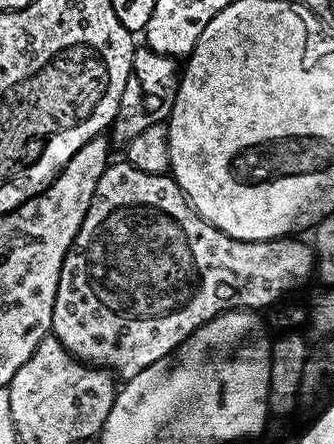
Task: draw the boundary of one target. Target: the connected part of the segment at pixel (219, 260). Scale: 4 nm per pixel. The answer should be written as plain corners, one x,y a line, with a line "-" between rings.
124,160
116,162
106,166
103,176
99,176
99,184
95,184
95,196
91,196
91,208
87,208
87,216
83,216
83,224
79,228
77,239
73,241
63,260
63,268
59,272
59,288
55,292
52,337
61,341
68,354
73,355
80,362
100,366
102,370
112,372
121,380
134,378
139,376
139,372
143,372
143,368
170,357
178,346
183,345
200,326
207,324
211,319
218,318
227,310
244,308
250,312
257,312
260,311
260,306
270,305
269,307
272,307
289,296
284,296
284,294
291,293
296,286
303,285
312,274
315,274
314,247
310,243
308,246
307,243
300,242
300,237
235,240
219,228
215,228
207,220
203,220
203,216
195,212
192,204
185,199
185,194
179,188
179,184
168,173
148,174
139,172
139,168
135,168

